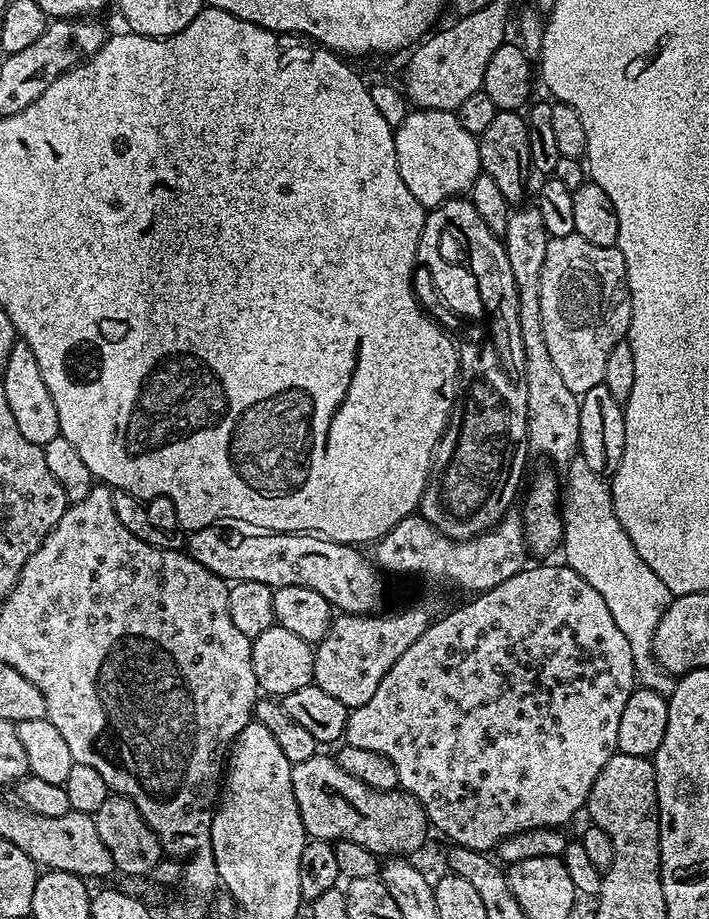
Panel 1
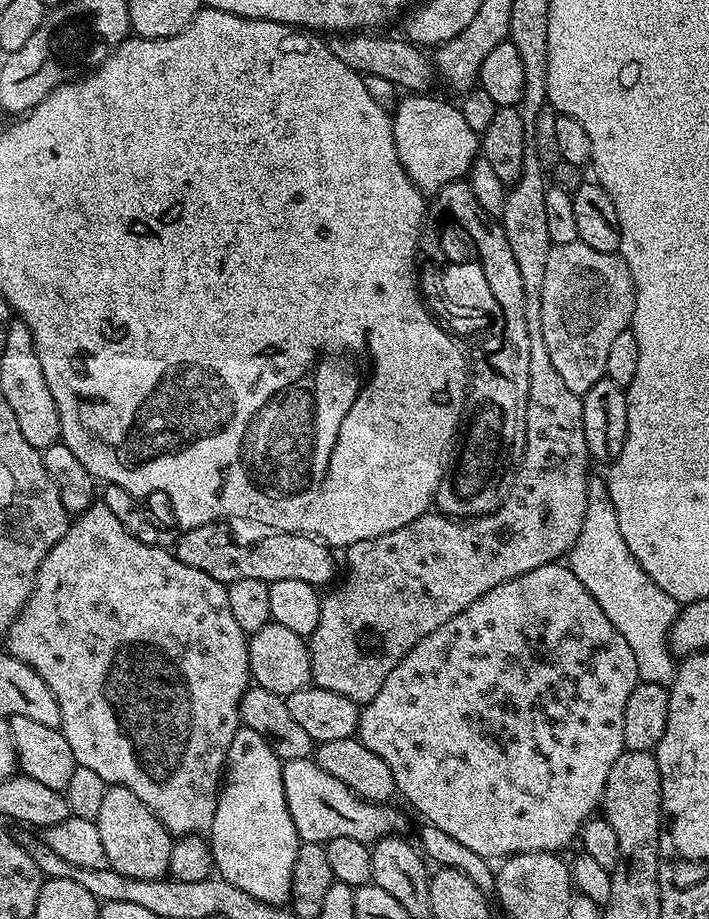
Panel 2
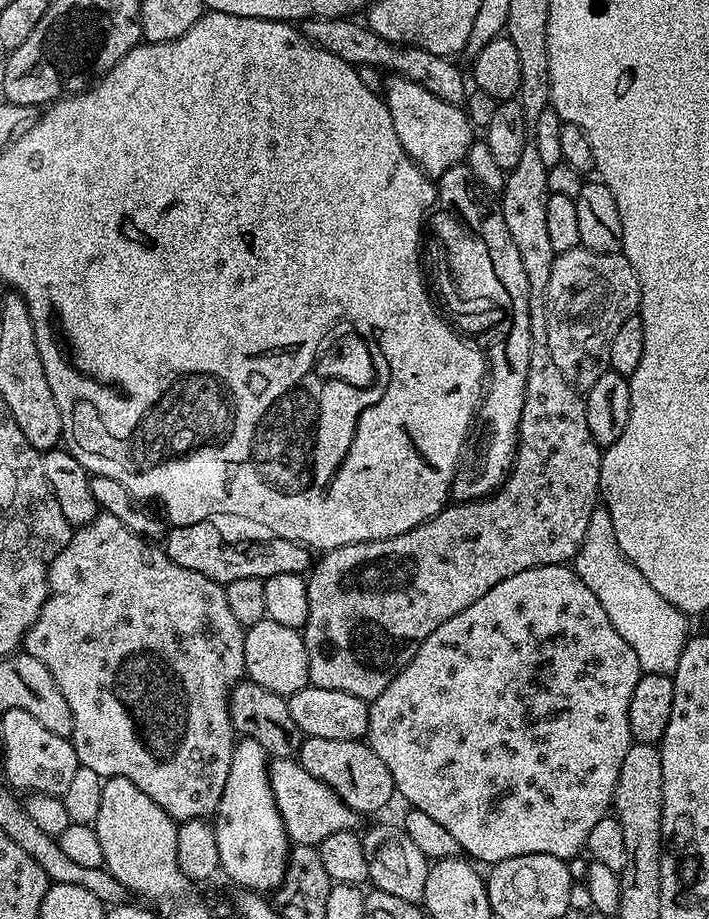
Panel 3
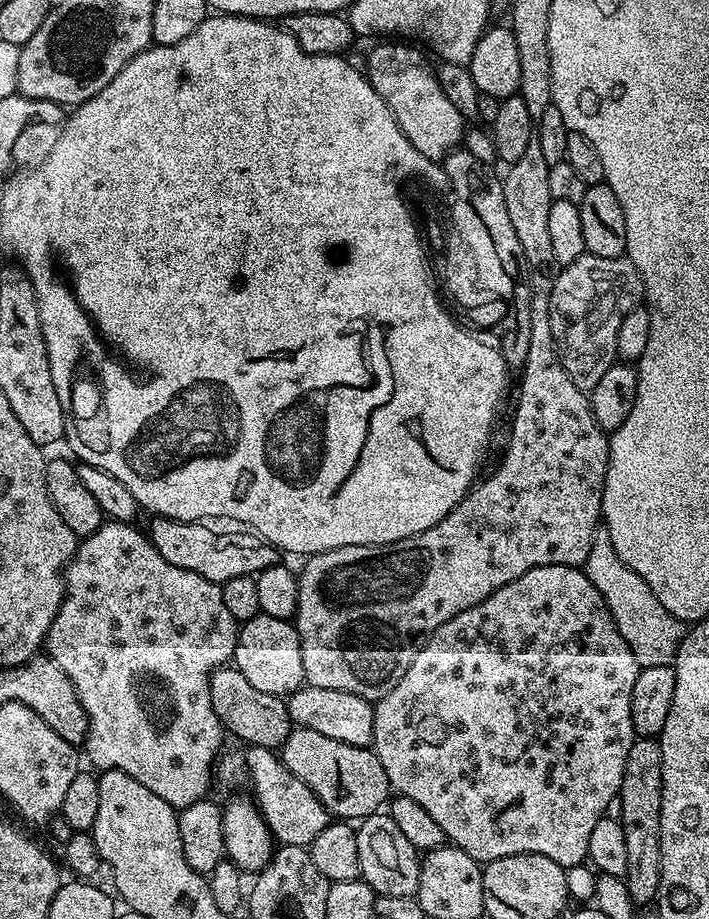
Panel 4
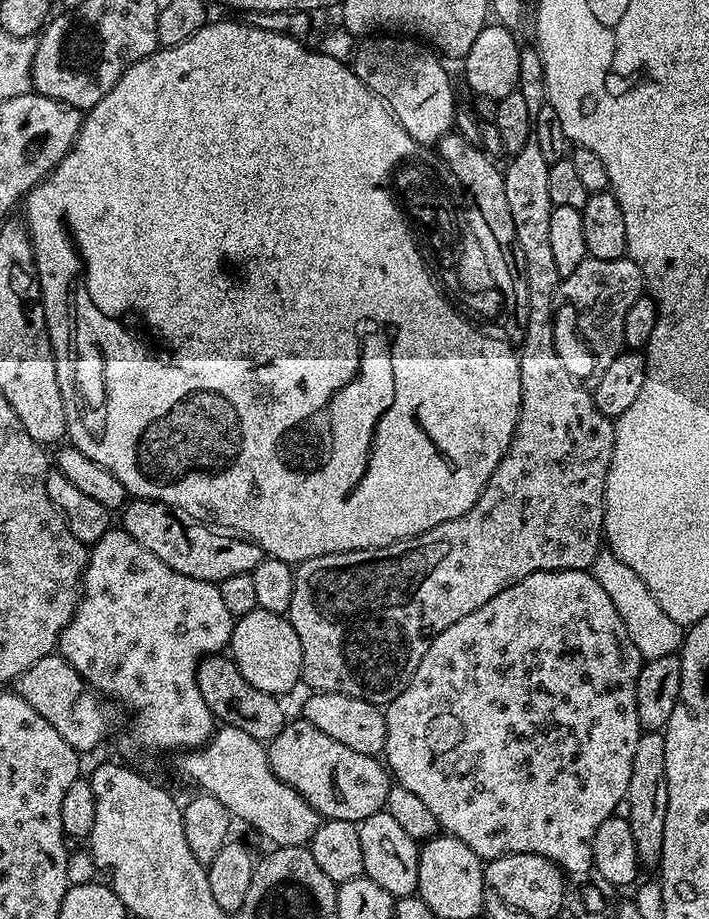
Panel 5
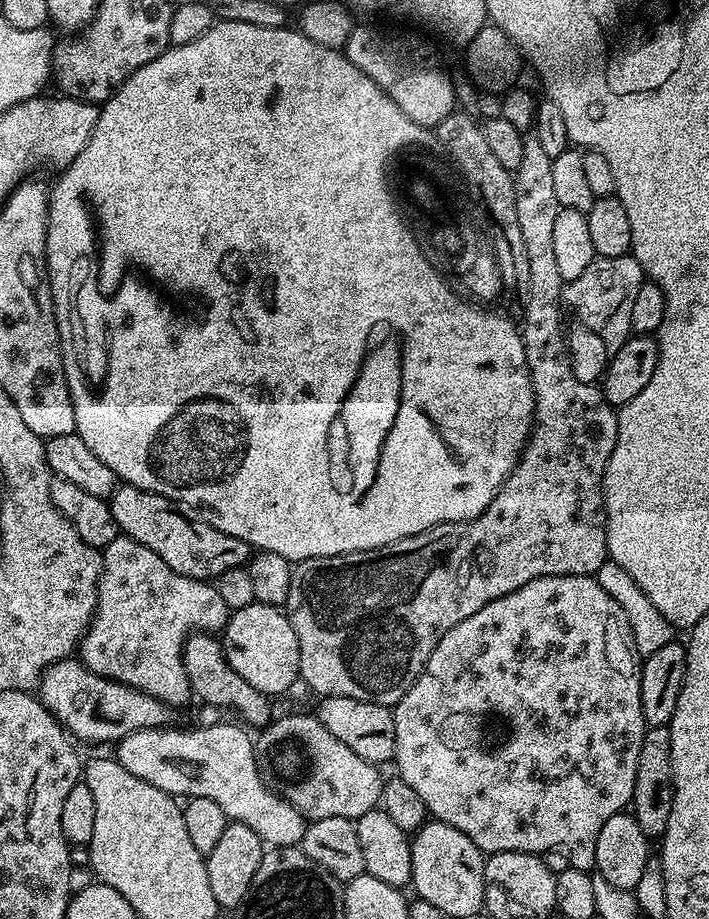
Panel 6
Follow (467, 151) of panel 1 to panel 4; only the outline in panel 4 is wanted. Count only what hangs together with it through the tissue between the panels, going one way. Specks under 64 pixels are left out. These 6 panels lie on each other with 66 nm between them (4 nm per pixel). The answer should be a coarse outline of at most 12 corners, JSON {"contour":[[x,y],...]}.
{"contour":[[404,42],[366,75],[411,148],[440,162],[466,119]]}

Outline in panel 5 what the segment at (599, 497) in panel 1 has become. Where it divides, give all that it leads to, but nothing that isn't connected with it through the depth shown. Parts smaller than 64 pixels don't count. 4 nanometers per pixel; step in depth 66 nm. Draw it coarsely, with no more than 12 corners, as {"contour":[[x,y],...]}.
{"contour":[[610,550],[592,577],[641,661],[679,653],[685,629]]}

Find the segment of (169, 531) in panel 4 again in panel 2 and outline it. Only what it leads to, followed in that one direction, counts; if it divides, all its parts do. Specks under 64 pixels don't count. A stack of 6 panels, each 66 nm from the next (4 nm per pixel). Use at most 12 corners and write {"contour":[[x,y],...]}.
{"contour":[[216,524],[183,529],[174,551],[225,586],[294,578],[328,586],[333,549],[273,531],[220,540]]}

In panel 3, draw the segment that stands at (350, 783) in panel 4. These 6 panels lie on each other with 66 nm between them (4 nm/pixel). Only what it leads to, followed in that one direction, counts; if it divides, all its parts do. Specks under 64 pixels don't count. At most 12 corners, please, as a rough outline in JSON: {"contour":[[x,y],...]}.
{"contour":[[304,736],[298,759],[357,814],[397,795],[364,740]]}

